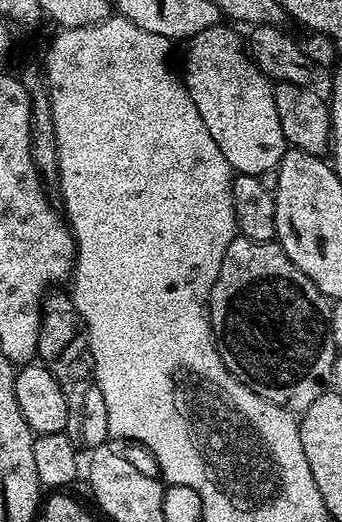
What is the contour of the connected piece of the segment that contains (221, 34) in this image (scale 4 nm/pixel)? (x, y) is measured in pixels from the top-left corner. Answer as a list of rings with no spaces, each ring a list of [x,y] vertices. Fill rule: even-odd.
[[[209,27],[185,40],[186,56],[182,59],[181,74],[184,76],[186,92],[192,97],[200,117],[204,117],[204,125],[208,125],[212,141],[220,145],[220,153],[224,153],[230,168],[239,175],[262,177],[265,176],[265,171],[273,172],[282,162],[282,155],[288,150],[288,144],[284,137],[284,129],[280,129],[280,116],[276,114],[271,80],[267,79],[265,73],[250,60],[250,52],[243,36],[241,39],[233,31],[235,28],[230,27]]]

